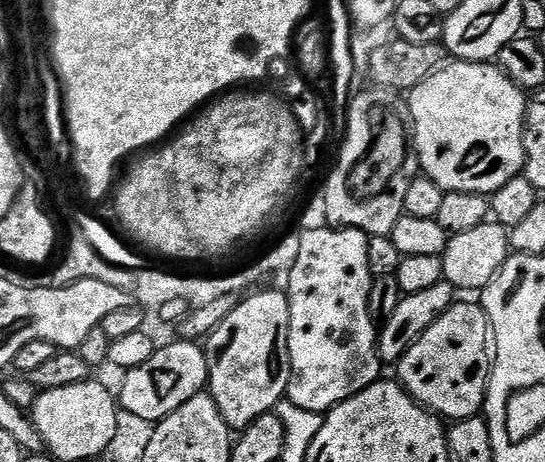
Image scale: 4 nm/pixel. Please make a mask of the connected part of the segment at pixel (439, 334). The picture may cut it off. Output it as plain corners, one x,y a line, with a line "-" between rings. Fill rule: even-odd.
454,303
400,359
396,376
413,400
442,418
476,417
482,412
491,372
489,317
480,304

